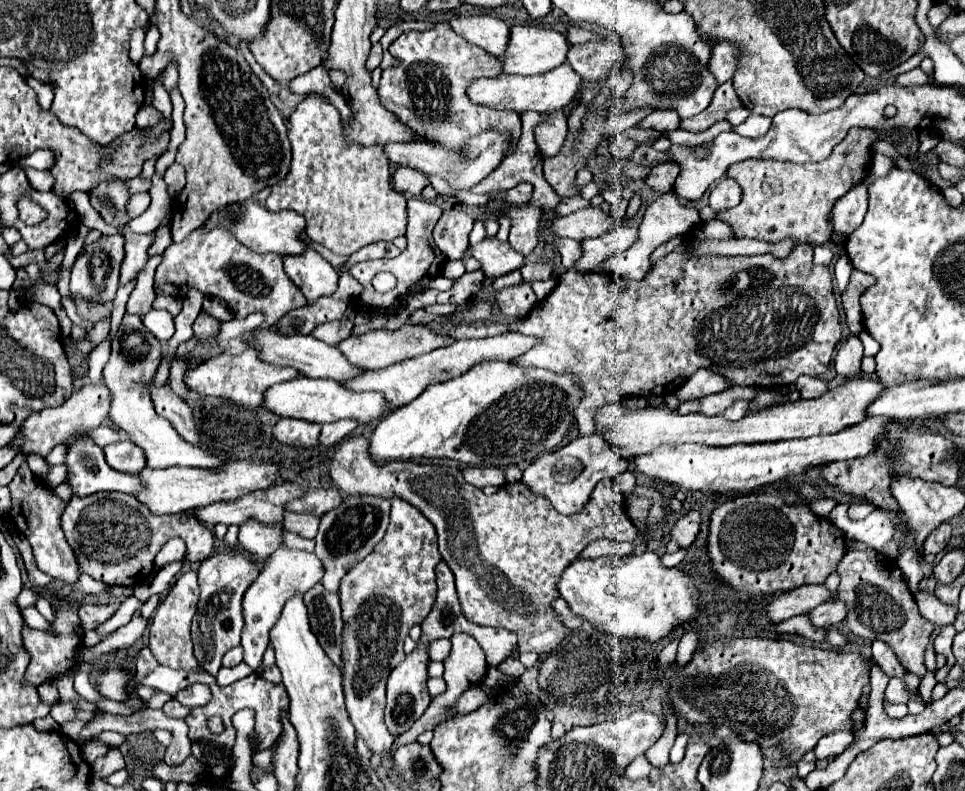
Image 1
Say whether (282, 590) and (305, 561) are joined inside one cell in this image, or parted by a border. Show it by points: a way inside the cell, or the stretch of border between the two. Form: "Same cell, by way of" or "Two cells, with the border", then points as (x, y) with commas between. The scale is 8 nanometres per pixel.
Same cell, by way of (288, 573)

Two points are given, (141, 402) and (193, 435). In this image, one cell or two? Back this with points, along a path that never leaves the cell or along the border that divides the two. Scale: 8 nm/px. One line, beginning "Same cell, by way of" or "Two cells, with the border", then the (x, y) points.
Two cells, with the border (151, 380), (147, 387), (157, 414), (169, 420), (173, 428), (187, 442), (200, 445), (204, 449), (207, 448)

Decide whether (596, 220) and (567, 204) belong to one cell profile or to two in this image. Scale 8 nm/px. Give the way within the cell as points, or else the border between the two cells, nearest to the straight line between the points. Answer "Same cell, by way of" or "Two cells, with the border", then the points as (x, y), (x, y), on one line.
Two cells, with the border (557, 215), (564, 216), (578, 212), (579, 210), (588, 208), (589, 204)

